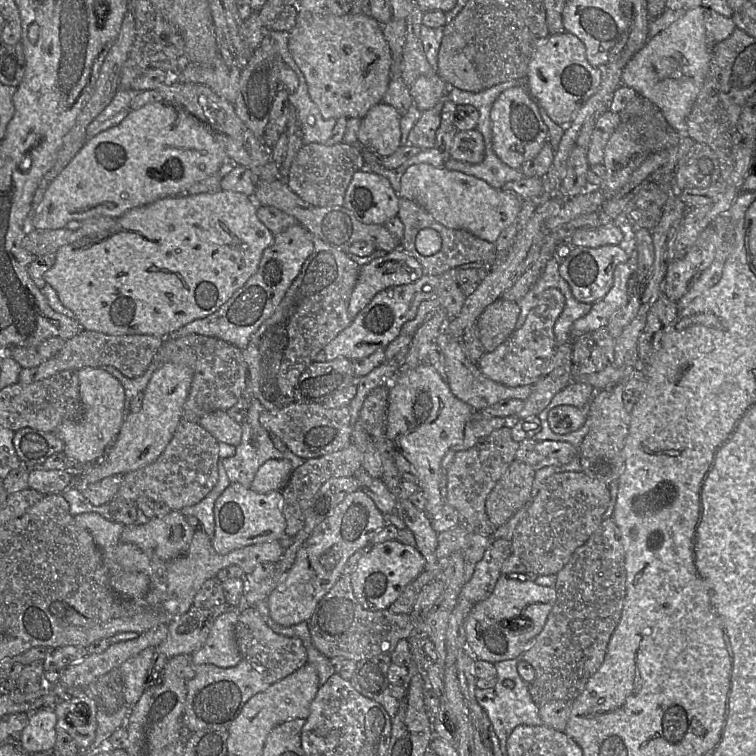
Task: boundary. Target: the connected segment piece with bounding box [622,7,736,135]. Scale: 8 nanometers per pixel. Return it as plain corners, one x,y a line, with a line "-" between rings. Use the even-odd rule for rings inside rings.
694,7
669,27
649,38
646,45
626,64
622,84
653,102
668,124
686,135
686,118
704,83
715,45
732,35
736,24
732,17
710,8

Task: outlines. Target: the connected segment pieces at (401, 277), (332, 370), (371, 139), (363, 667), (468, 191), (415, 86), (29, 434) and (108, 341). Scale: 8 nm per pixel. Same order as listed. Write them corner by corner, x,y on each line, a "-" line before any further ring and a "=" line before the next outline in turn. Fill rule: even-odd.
401,248
362,265
351,293
348,312
352,319
380,291
416,281
423,275
421,264
=
348,358
312,362
295,385
294,401
322,403
356,379
352,361
=
383,101
374,105
361,120
358,143
379,157
392,155
400,147
400,115
=
381,654
356,662
350,678
353,687
363,696
374,699
389,685
387,671
391,663
390,655
=
428,163
414,164
405,170
399,197
417,203
445,227
465,230
491,243
495,243
503,229
516,223
523,201
512,191
495,189
482,179
=
437,74
420,76
409,87
412,104
421,112
433,108
439,101
448,97
449,86
=
30,427
15,431
13,446
18,458
28,467
42,469
45,460
54,453
63,452
64,443
53,432
=
82,330
66,340
63,348
52,358
35,367
22,368
18,382
30,384
48,378
60,371
81,369
84,367
100,368
113,366
128,378
141,376
153,361
163,343
162,338
151,335
108,335
92,330

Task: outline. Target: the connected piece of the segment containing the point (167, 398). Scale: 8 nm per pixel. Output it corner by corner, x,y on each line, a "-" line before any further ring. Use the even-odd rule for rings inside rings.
174,363
162,364
152,374
145,390
143,391
144,397
141,409
138,412
129,411
126,413
118,436
102,459
95,462
93,465
86,467
85,475
81,479
82,483
93,484
106,477
124,475
153,463
165,450
166,446
172,439
178,424
182,420
183,406
190,390
192,378
193,370
185,365

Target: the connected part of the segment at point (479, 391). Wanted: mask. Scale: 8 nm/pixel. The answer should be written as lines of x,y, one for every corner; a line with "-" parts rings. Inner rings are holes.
442,330
438,334
435,342
440,347
445,357
447,383
451,392
458,399
470,405
474,411
481,411
488,406
506,399
520,399
525,401
531,394
532,385
509,387
484,376
479,370
478,365
468,359
461,342
445,331

